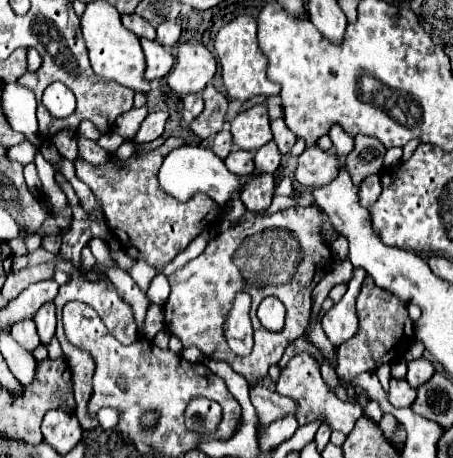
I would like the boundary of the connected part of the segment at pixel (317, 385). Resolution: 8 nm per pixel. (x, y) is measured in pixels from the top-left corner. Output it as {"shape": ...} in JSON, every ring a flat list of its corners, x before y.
{"shape":[[299,353,299,355,295,355,289,361,289,365,281,371,281,377,277,381,277,393,289,395,289,397,293,397,293,399,299,401,299,411,295,415,297,421,299,421,299,425,307,425,307,423,313,423,313,421,317,421,317,419,323,417,323,423,327,423,331,429,343,431,347,435,353,429,355,421,363,415,363,409,361,407,355,407,351,403,341,401,325,385,325,381,321,379,321,373,319,373,319,363,309,353]]}

